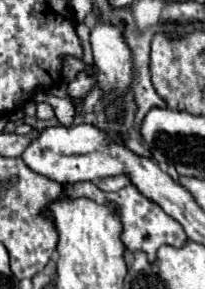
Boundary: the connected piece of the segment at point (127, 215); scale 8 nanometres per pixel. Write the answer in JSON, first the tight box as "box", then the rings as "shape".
{"box":[67,181,187,261],"shape":[[[85,181],[85,183],[75,183],[75,185],[71,185],[71,187],[67,187],[67,193],[71,195],[71,197],[91,197],[91,199],[95,199],[97,203],[107,203],[107,201],[115,201],[117,205],[119,205],[119,215],[121,215],[121,223],[123,223],[123,235],[121,235],[121,239],[123,239],[123,243],[125,243],[125,247],[133,253],[133,251],[145,251],[147,253],[147,257],[149,257],[149,261],[153,261],[155,259],[155,253],[157,253],[157,249],[161,247],[161,245],[173,245],[173,247],[181,247],[181,243],[185,243],[185,239],[187,239],[187,235],[185,235],[185,231],[181,231],[181,225],[175,221],[175,219],[171,219],[169,215],[165,215],[165,211],[161,211],[161,207],[157,205],[157,203],[153,203],[151,199],[147,199],[147,197],[143,197],[139,191],[137,191],[137,187],[133,187],[133,185],[129,185],[129,187],[123,187],[121,191],[117,191],[117,193],[105,193],[105,191],[101,191],[97,185],[93,185],[91,181]]]}

